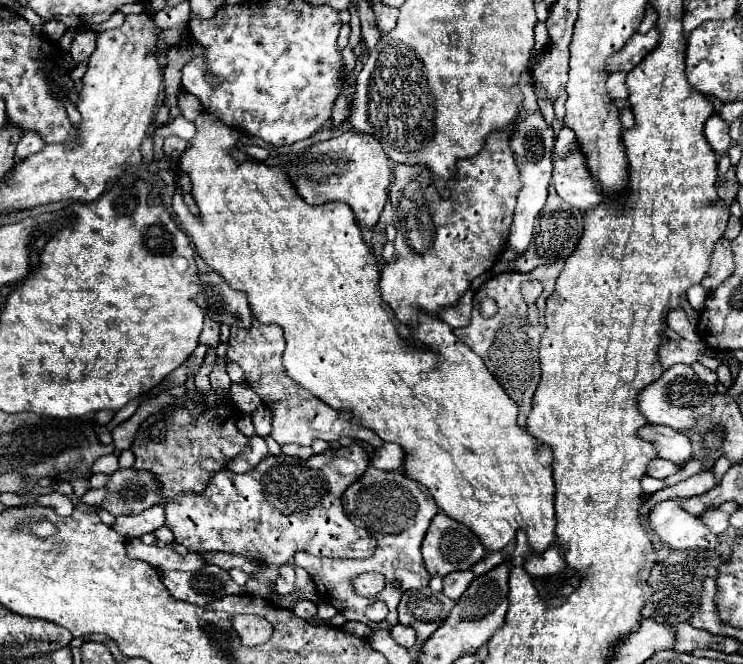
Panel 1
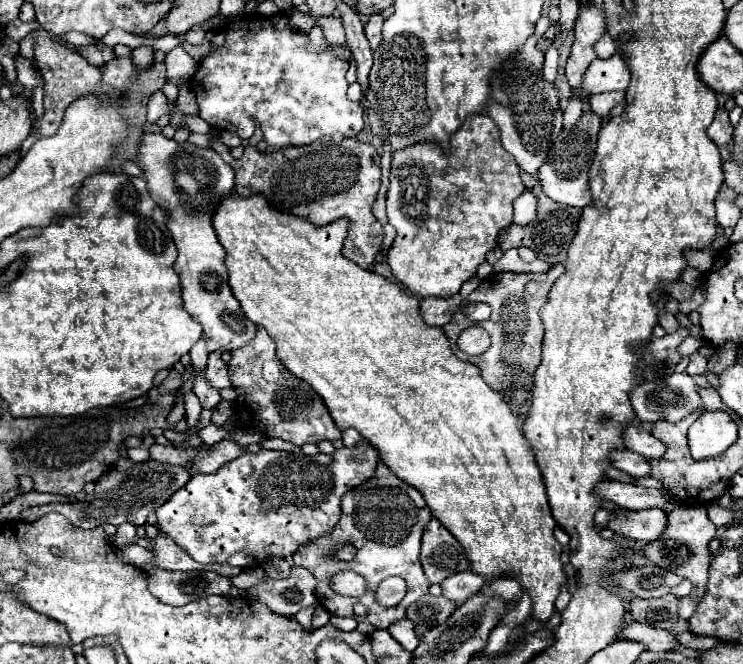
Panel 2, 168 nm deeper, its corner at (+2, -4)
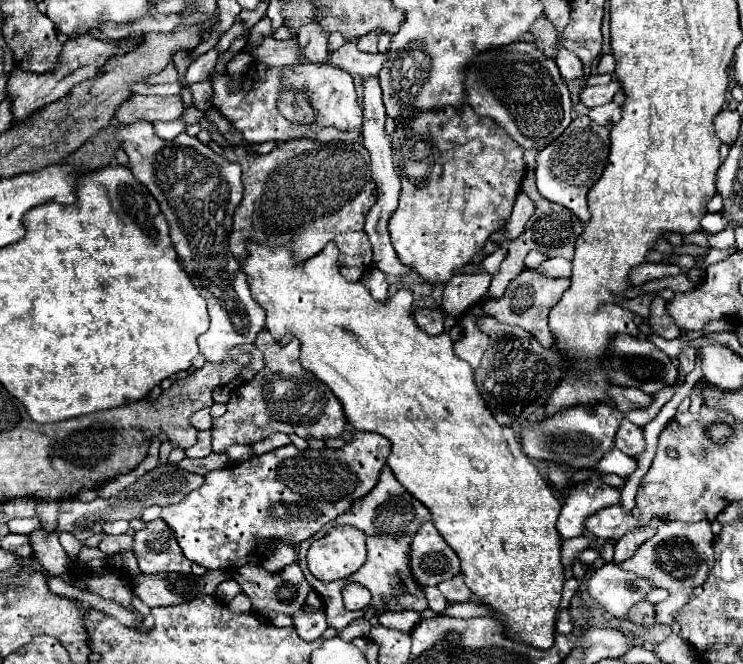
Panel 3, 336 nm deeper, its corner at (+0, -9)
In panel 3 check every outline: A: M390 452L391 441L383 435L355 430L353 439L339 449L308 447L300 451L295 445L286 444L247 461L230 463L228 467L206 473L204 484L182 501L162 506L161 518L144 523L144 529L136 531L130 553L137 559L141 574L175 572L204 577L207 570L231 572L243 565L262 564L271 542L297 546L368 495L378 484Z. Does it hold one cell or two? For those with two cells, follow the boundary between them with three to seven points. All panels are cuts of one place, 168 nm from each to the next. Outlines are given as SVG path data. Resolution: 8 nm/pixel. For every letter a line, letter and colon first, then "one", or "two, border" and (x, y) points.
A: two, border (161, 517), (175, 534), (183, 554), (207, 569)

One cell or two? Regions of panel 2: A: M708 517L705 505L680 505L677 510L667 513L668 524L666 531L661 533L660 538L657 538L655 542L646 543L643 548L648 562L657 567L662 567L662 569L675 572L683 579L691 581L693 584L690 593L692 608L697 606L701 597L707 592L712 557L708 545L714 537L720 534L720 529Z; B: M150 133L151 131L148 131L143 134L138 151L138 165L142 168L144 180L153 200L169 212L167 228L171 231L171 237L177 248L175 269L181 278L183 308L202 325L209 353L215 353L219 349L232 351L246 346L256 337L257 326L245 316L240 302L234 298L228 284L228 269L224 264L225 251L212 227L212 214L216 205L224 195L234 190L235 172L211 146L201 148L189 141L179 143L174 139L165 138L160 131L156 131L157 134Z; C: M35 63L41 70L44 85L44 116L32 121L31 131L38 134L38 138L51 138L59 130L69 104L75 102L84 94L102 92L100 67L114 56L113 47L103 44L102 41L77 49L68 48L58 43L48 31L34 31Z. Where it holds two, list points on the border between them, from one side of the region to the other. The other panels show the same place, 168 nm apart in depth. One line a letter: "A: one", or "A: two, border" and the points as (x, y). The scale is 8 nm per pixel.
A: one
B: one
C: two, border (76, 51), (88, 60), (99, 68)

